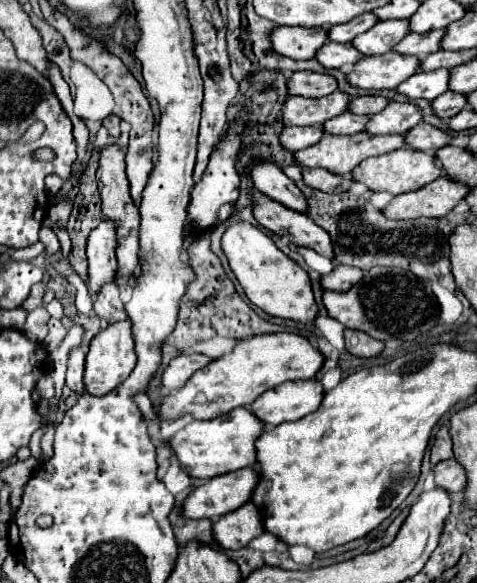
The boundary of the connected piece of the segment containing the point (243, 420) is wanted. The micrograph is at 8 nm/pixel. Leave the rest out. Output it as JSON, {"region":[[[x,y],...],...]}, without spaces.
{"region":[[[235,408],[229,416],[221,416],[205,422],[189,422],[183,430],[175,432],[167,444],[173,452],[173,458],[181,462],[181,468],[201,480],[215,478],[219,474],[235,472],[239,468],[247,468],[255,464],[255,440],[263,430],[263,422],[253,418],[249,408]]]}

